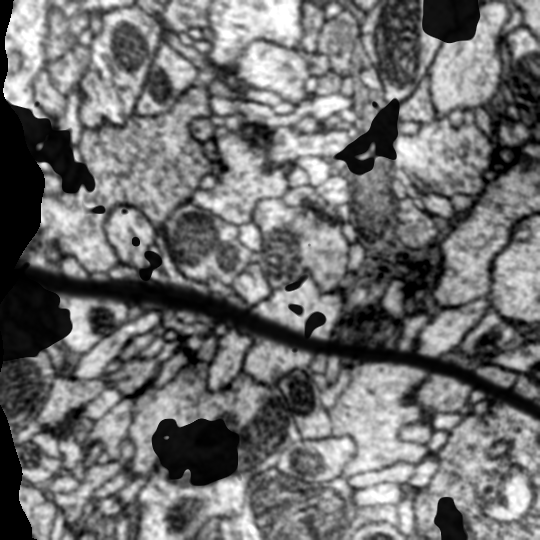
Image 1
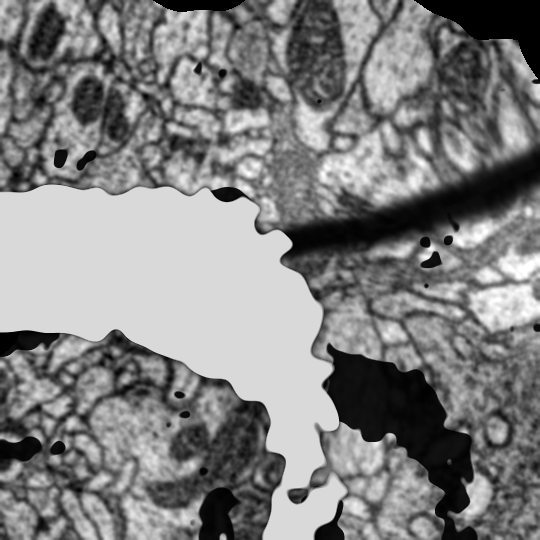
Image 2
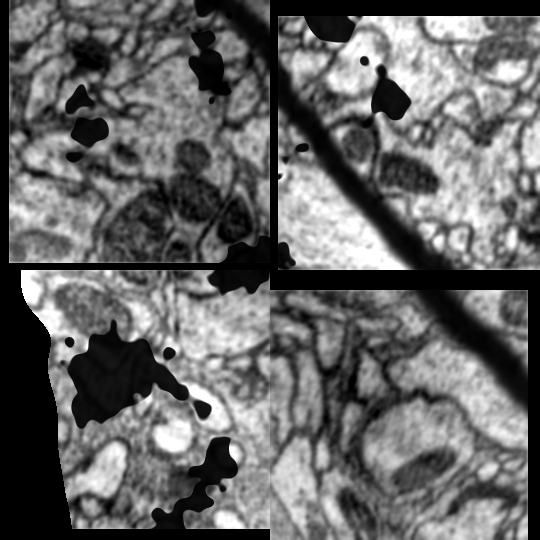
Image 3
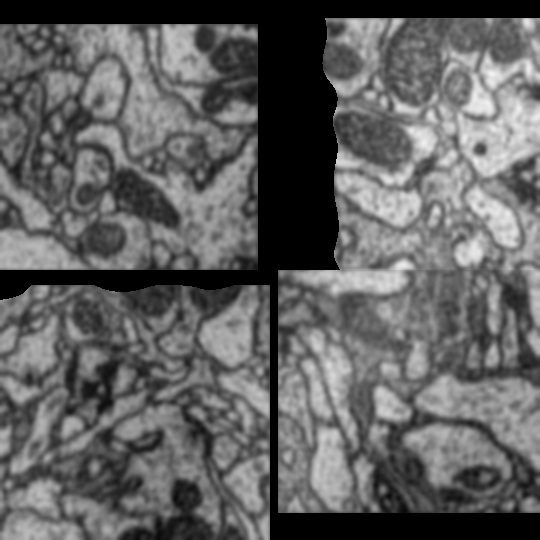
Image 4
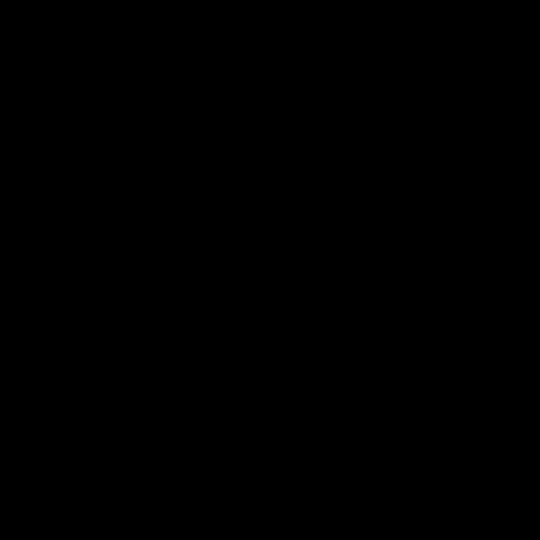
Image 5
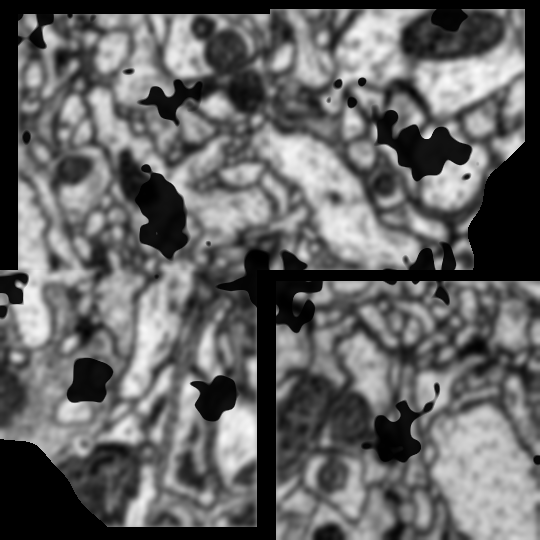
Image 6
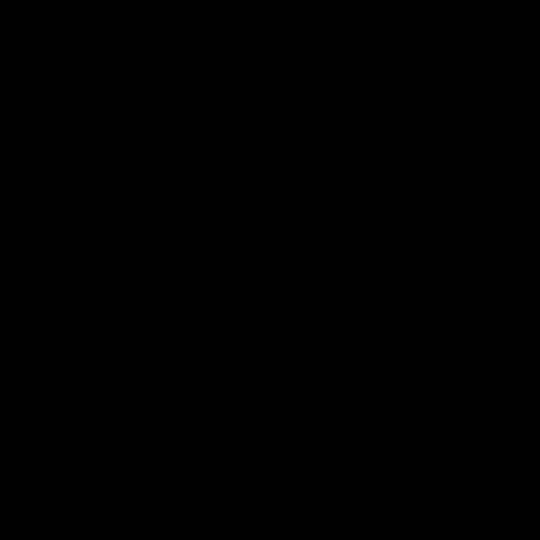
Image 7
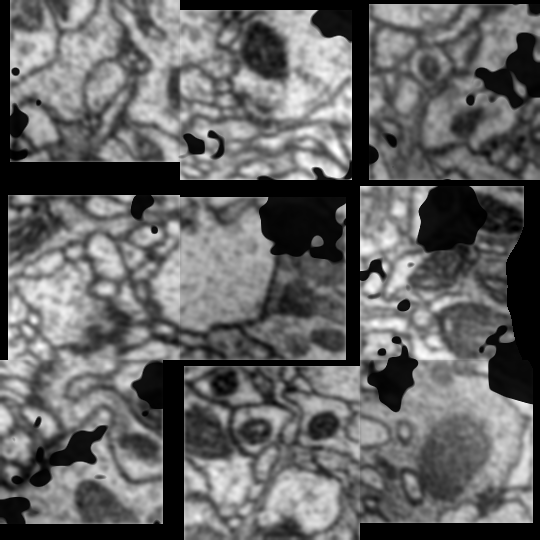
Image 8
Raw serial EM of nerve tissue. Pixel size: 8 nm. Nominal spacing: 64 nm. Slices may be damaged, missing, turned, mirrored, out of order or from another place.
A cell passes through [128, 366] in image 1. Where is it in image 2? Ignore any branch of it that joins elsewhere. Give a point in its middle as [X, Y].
[91, 385]

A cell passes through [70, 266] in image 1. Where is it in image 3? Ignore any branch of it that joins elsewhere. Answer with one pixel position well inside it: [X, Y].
[295, 26]

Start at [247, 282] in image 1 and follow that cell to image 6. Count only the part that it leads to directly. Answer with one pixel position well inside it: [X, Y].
[40, 154]

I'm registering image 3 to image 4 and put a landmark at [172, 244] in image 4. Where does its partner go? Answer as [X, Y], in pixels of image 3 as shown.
[442, 218]

